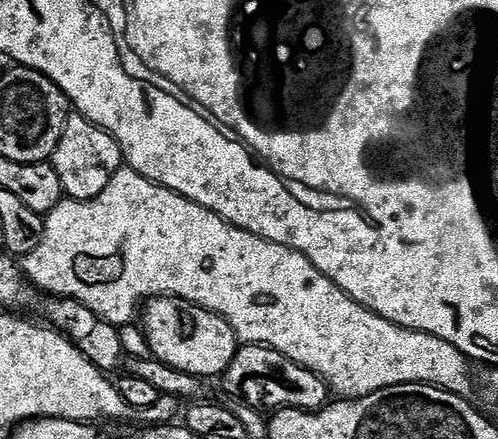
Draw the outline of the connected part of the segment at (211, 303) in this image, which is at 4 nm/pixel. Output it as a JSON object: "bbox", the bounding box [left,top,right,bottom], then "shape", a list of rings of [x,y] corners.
{"bbox":[21,167,471,399],"shape":[[[126,167],[119,169],[117,175],[109,179],[109,187],[105,187],[105,191],[101,191],[101,195],[97,195],[92,201],[64,199],[60,201],[56,209],[46,214],[45,235],[41,239],[41,244],[37,246],[37,251],[22,258],[21,268],[27,280],[35,286],[36,290],[43,292],[44,289],[44,294],[53,297],[72,297],[85,307],[89,307],[89,311],[96,313],[102,321],[107,321],[116,327],[132,324],[136,320],[140,306],[153,297],[180,297],[186,301],[192,301],[202,309],[207,309],[218,317],[224,317],[229,327],[233,327],[235,336],[239,338],[240,342],[248,345],[268,345],[271,349],[281,351],[281,355],[293,359],[293,363],[313,371],[327,385],[328,390],[339,399],[373,395],[373,391],[381,391],[385,387],[394,385],[435,385],[438,389],[456,393],[458,397],[467,397],[470,394],[471,373],[467,370],[469,358],[460,349],[453,347],[453,343],[416,329],[402,329],[400,325],[385,320],[381,315],[357,303],[345,291],[341,291],[341,287],[337,287],[324,273],[317,271],[317,267],[313,267],[313,263],[309,263],[309,259],[305,259],[305,255],[301,255],[297,250],[289,248],[288,245],[266,241],[244,229],[238,229],[235,225],[218,217],[213,211],[145,179],[137,171]]]}

